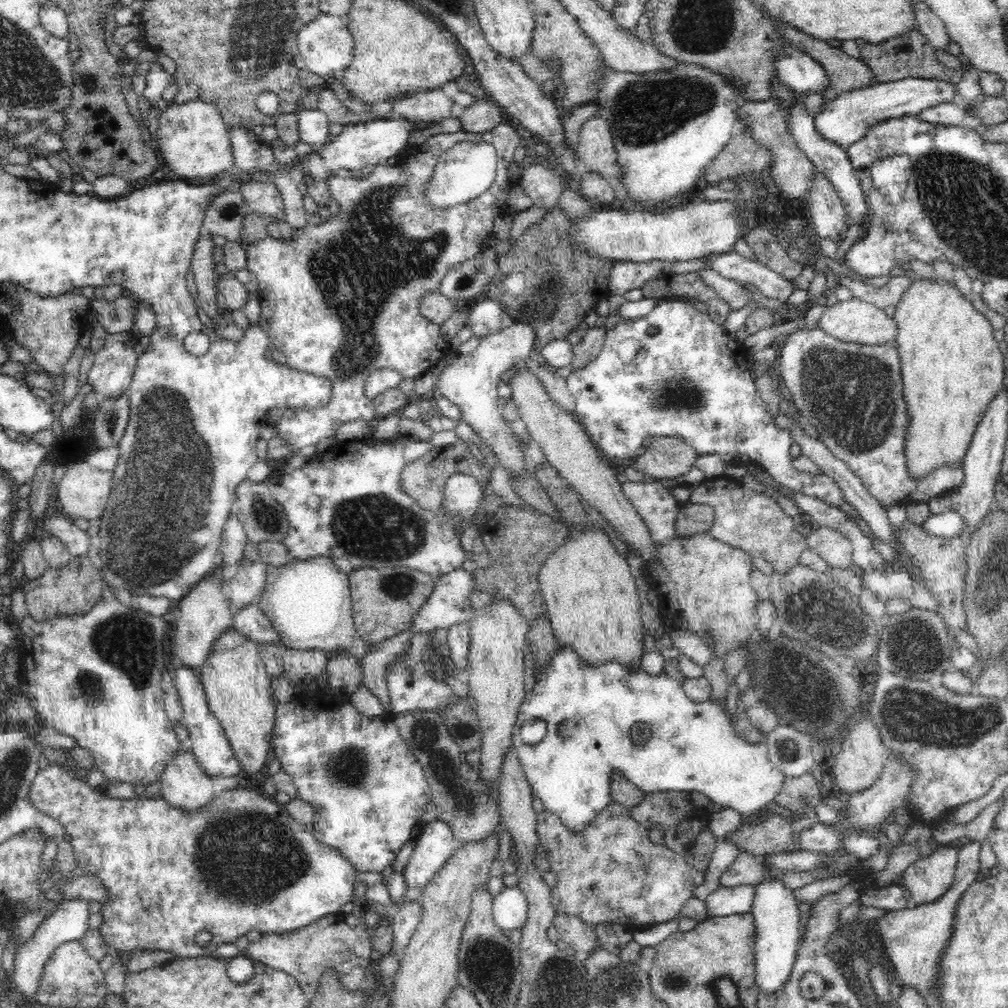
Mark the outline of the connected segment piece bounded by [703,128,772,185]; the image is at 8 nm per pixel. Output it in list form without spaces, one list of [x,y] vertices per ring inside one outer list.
[[[749,128],[738,129],[730,143],[705,168],[704,180],[718,185],[724,178],[739,177],[748,171],[759,172],[769,168],[771,157],[768,147],[752,139]]]

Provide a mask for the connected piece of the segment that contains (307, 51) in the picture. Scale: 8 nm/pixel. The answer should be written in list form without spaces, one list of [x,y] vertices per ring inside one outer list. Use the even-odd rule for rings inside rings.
[[[321,13],[312,22],[308,22],[297,33],[297,46],[299,56],[306,63],[306,69],[320,77],[340,77],[344,70],[352,64],[354,58],[354,39],[352,39],[349,26],[344,24],[344,20],[340,16],[330,13]]]

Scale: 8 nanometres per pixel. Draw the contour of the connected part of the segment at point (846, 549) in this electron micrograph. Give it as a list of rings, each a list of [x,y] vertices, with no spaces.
[[[821,526],[808,534],[807,546],[828,563],[828,568],[850,570],[853,549],[851,539],[846,534],[840,534],[832,527]]]

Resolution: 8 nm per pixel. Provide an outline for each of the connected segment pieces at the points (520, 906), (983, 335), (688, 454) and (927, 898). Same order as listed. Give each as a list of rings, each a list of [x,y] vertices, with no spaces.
[[[504,886],[493,896],[493,919],[501,930],[522,930],[528,908],[527,898],[517,886]]]
[[[918,280],[905,291],[905,294],[897,303],[895,315],[893,316],[897,322],[897,333],[895,336],[895,345],[900,357],[900,370],[902,370],[902,382],[904,382],[903,395],[907,402],[907,411],[910,414],[910,422],[907,428],[907,436],[905,442],[905,458],[908,458],[908,470],[912,470],[912,478],[920,479],[920,474],[928,474],[928,470],[936,470],[936,466],[948,466],[948,462],[956,462],[956,458],[963,458],[967,453],[969,444],[971,443],[976,426],[984,416],[984,410],[988,408],[988,402],[992,402],[992,398],[996,392],[1003,386],[1002,377],[1005,372],[1004,353],[999,349],[999,342],[994,339],[994,329],[990,326],[990,321],[982,314],[978,314],[972,306],[970,300],[966,300],[964,296],[958,294],[958,289],[952,284],[946,284],[942,280]]]
[[[655,437],[653,443],[645,449],[641,455],[637,455],[632,460],[632,466],[636,470],[641,470],[647,478],[653,477],[654,479],[676,479],[687,472],[690,468],[695,466],[699,454],[693,446],[690,446],[685,440],[674,437]]]
[[[935,845],[926,858],[914,861],[898,878],[911,905],[923,905],[938,900],[948,892],[955,879],[958,849]]]

